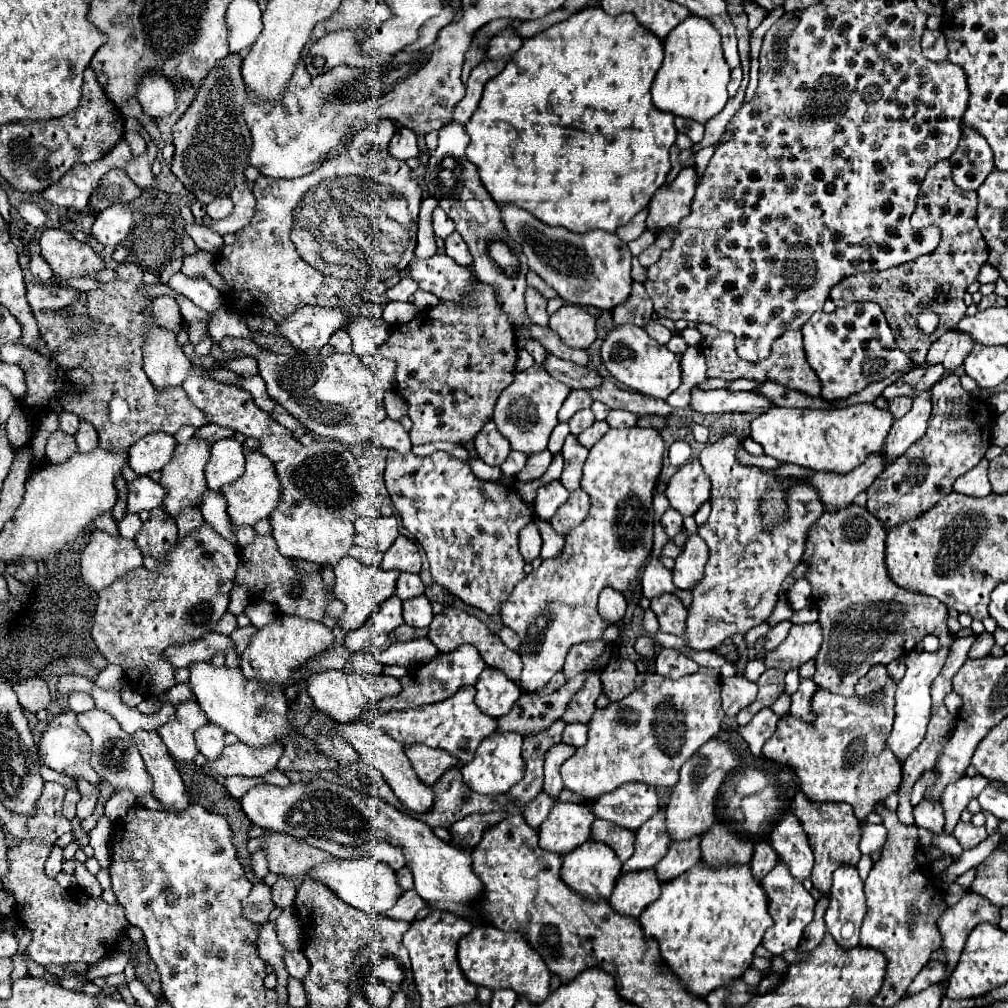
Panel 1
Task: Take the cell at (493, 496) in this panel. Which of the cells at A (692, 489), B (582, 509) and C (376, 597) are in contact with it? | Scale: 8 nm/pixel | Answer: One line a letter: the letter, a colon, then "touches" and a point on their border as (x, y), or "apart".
A: apart
B: apart
C: apart

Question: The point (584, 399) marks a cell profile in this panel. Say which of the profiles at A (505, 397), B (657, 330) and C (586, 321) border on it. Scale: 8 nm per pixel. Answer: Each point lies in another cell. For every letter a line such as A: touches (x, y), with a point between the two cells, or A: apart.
A: touches (561, 406)
B: apart
C: apart

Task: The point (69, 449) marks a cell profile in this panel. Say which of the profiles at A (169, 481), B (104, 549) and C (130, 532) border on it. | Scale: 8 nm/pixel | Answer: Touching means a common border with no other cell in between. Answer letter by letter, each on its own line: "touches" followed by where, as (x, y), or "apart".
A: apart
B: apart
C: apart

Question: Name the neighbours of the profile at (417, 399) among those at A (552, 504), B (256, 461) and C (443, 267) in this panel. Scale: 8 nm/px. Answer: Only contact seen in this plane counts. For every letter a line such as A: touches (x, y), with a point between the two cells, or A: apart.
A: apart
B: apart
C: touches (463, 297)

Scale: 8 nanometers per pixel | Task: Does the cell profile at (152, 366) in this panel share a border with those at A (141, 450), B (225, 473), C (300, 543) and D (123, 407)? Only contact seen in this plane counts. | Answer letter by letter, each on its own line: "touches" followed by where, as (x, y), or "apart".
A: apart
B: apart
C: touches (187, 373)
D: touches (145, 371)

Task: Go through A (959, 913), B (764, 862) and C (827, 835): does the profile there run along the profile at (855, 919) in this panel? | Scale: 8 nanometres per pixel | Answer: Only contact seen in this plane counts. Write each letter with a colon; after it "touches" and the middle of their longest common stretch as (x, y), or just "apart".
A: apart
B: apart
C: touches (833, 873)

